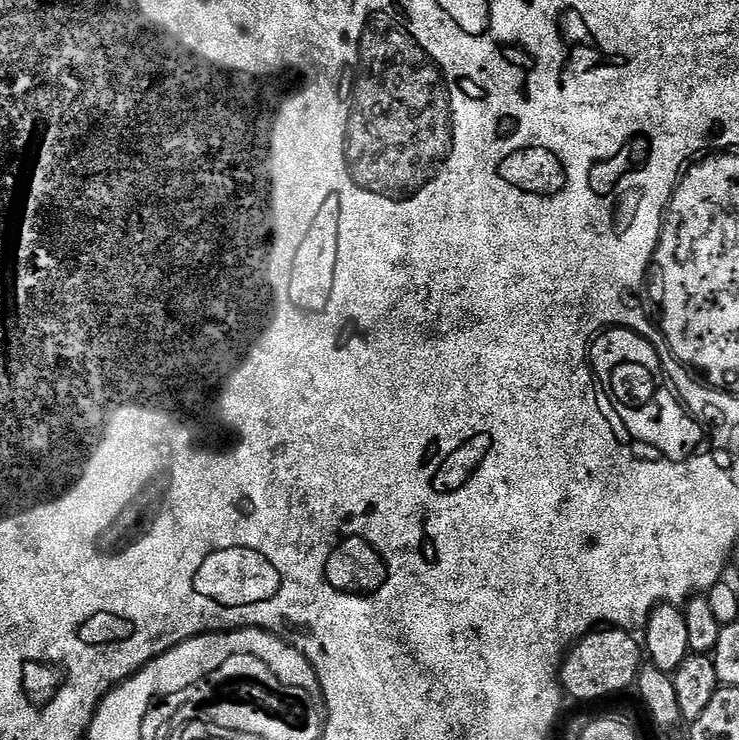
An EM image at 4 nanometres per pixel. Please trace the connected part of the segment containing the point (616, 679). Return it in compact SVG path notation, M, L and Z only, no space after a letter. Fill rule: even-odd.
M611 626L589 631L568 649L561 665L560 687L576 700L600 700L631 689L642 667L642 644L631 631Z

